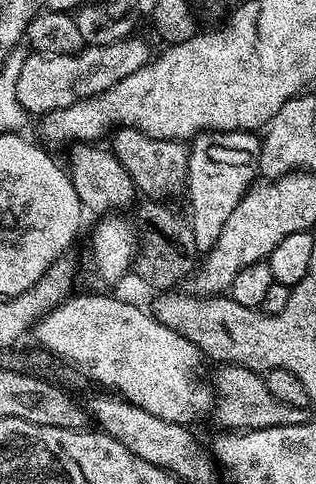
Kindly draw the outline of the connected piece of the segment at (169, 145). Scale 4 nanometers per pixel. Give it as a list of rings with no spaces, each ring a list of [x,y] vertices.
[[[122,126],[111,134],[113,155],[127,168],[134,187],[149,200],[165,200],[168,194],[182,193],[189,172],[189,146],[171,138],[152,138],[133,126]]]

